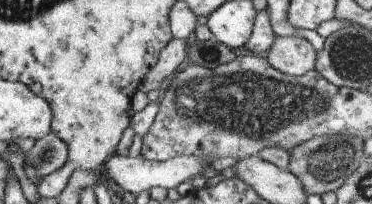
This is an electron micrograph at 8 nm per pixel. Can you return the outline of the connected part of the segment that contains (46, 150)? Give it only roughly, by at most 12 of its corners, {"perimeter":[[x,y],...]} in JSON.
{"perimeter":[[52,132],[23,152],[22,170],[36,185],[62,168],[66,143]]}

